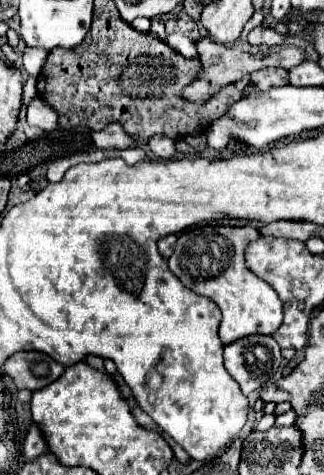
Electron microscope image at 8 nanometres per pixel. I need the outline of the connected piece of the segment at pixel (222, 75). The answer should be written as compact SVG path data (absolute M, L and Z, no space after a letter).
M200 38L198 40L198 60L202 62L202 70L200 74L192 80L192 84L188 84L180 96L188 102L194 102L194 104L202 104L206 100L210 100L212 96L216 96L224 86L228 84L234 84L236 80L240 80L242 76L246 74L252 74L254 70L260 70L260 68L266 68L266 66L276 66L276 68L294 68L298 66L304 58L302 50L298 48L282 48L280 52L272 54L272 56L254 56L254 54L248 54L248 52L242 52L238 50L236 46L224 46L224 44L218 44L210 38Z

